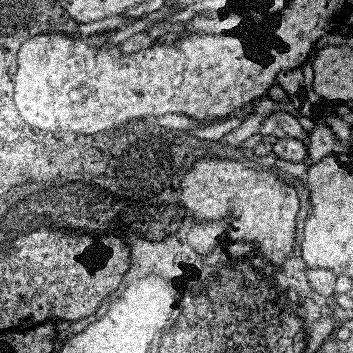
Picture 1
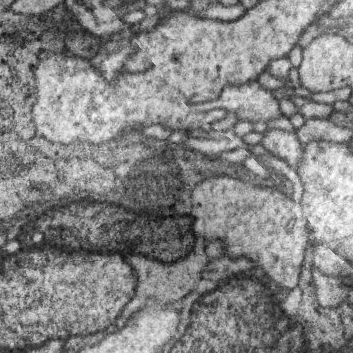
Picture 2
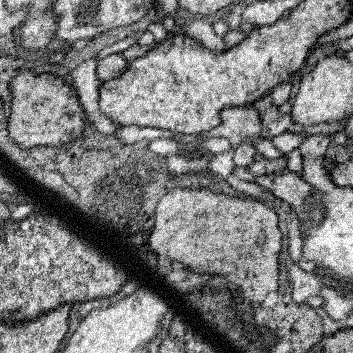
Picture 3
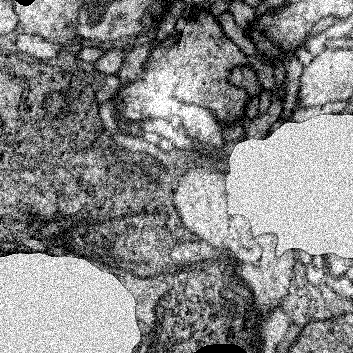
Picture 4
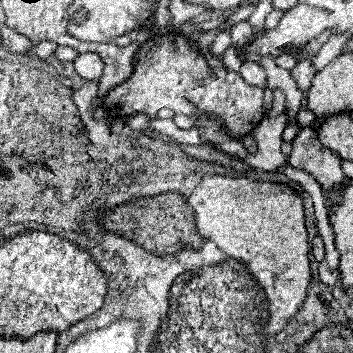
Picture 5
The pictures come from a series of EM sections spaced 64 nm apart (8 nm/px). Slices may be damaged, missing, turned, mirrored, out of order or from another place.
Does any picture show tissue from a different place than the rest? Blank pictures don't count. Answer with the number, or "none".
none

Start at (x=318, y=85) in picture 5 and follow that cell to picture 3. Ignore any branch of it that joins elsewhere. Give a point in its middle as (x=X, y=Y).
(x=330, y=90)

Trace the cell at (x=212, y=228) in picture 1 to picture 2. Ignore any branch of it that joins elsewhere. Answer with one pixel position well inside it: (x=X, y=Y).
(x=215, y=250)

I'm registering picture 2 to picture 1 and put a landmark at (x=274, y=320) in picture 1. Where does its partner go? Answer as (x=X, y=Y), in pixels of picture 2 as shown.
(x=286, y=333)

